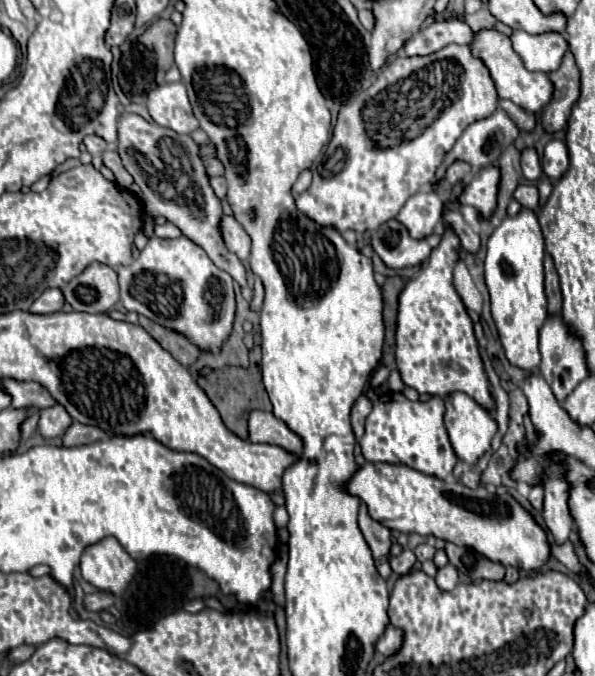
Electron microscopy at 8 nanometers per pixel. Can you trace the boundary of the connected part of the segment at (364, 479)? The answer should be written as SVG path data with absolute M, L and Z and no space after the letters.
M368 461L354 471L346 491L364 501L368 515L388 529L434 535L462 547L474 547L490 561L524 571L536 571L550 559L546 531L510 493L496 497L484 485L470 489L454 479L430 477L408 465Z

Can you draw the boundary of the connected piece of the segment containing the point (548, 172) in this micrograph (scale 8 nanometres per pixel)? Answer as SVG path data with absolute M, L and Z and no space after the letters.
M552 139L542 155L542 171L550 179L560 179L568 171L568 149L564 141Z

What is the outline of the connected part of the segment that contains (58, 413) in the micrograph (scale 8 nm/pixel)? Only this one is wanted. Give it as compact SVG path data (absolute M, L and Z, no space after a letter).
M56 403L52 407L46 407L40 411L40 423L38 423L38 433L42 437L58 437L64 435L64 431L72 425L72 417L68 415L68 411Z

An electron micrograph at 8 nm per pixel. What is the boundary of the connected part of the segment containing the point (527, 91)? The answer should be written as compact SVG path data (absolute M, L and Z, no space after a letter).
M480 29L474 33L474 39L470 43L472 55L478 57L490 71L490 77L496 85L498 97L500 99L510 99L514 101L518 107L530 111L530 113L538 113L542 107L546 107L546 103L550 101L552 95L552 83L548 79L546 73L532 73L524 67L522 59L518 57L518 53L512 49L510 37L496 31L496 29Z

